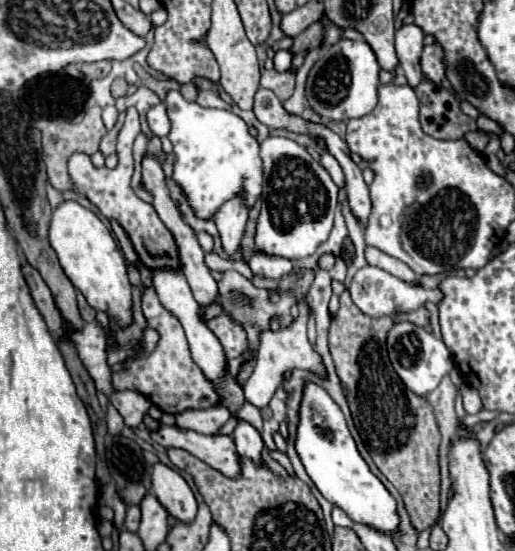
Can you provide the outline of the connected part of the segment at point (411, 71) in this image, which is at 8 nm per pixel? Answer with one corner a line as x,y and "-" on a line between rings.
402,24
396,30
396,54
412,88
416,88
424,80
424,74
420,70
422,48
424,48
422,28
418,28
416,24

